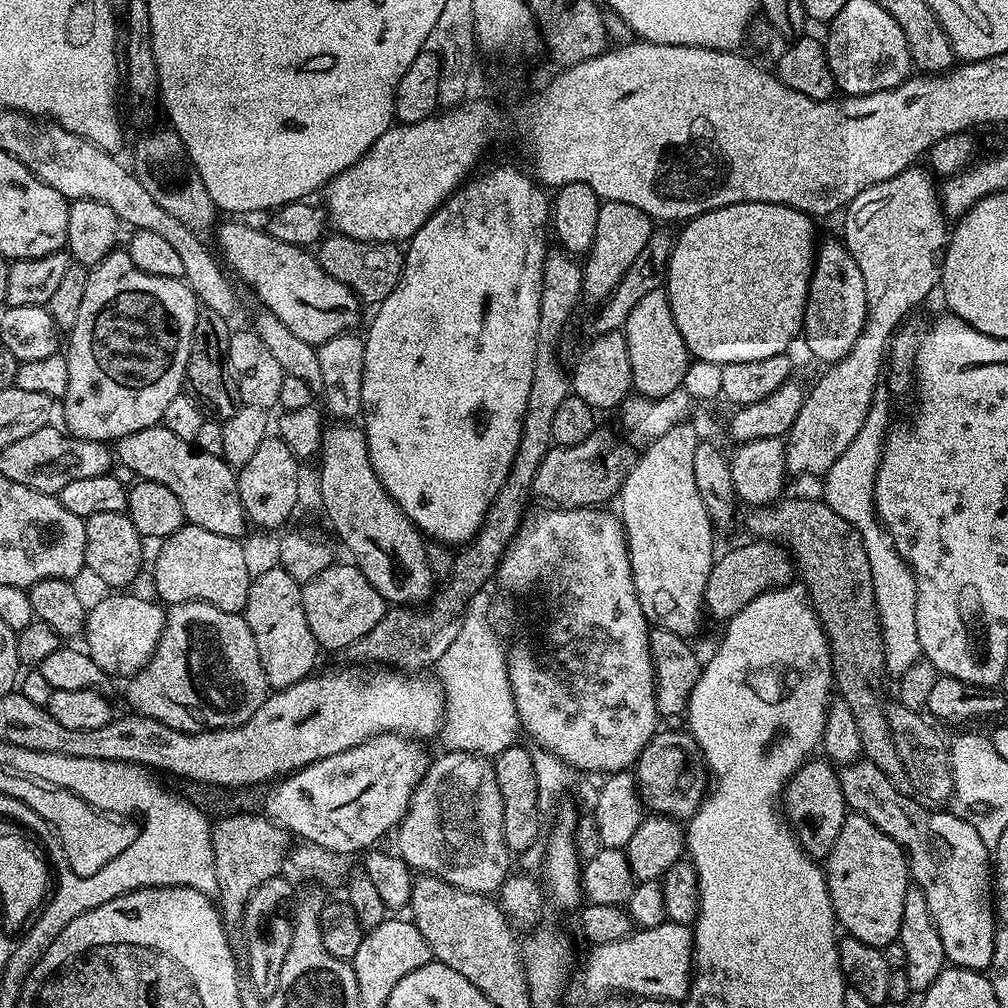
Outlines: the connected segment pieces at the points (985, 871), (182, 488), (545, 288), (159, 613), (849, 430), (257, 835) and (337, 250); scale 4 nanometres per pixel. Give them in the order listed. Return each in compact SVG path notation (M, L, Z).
M866 758L845 763L838 772L844 803L857 816L864 816L882 834L904 849L915 887L926 894L926 906L934 926L938 926L938 938L942 938L945 961L958 968L984 970L992 963L996 941L996 910L994 907L994 868L990 863L990 849L978 838L978 830L950 810L929 810L919 799L909 793L894 790L890 778Z
M163 426L126 434L115 441L114 456L119 467L121 464L129 468L133 477L162 482L162 486L168 487L178 497L178 502L182 502L187 523L202 526L202 530L211 530L213 534L243 537L246 517L236 485L237 473L223 456L206 454L195 443L178 438L178 434L170 434Z
M548 250L544 255L544 269L542 270L542 298L540 299L540 317L538 318L538 338L536 339L536 365L530 382L530 398L526 402L526 414L522 422L522 434L518 438L518 450L514 454L514 462L510 466L510 474L506 474L506 482L502 482L502 490L494 498L490 510L486 510L486 518L482 526L476 531L476 537L467 544L457 547L451 557L450 576L439 581L438 587L433 591L430 599L423 606L392 606L385 611L383 618L370 630L370 634L362 637L354 645L354 653L360 660L369 660L372 666L387 666L393 670L403 670L408 674L416 674L421 670L428 670L436 666L442 654L449 649L453 639L457 637L462 627L463 616L466 614L467 604L472 596L486 588L487 580L497 575L500 559L504 556L508 543L513 539L520 522L526 515L523 508L524 499L532 492L534 474L538 474L538 466L542 466L542 458L554 447L552 435L554 434L554 413L558 405L570 394L570 376L560 365L556 357L556 347L560 344L560 335L576 308L576 303L582 300L584 290L584 269L581 261L575 255L569 255L563 250Z
M109 594L102 598L102 602L87 609L82 633L83 647L88 657L109 677L131 678L148 665L148 659L162 638L166 615L165 605L152 600L143 600L140 596Z
M913 166L894 178L886 178L886 182L878 182L862 190L862 194L858 194L858 198L854 198L843 209L842 239L854 262L858 262L858 270L862 270L862 282L866 282L866 326L862 326L862 334L858 334L854 350L850 350L850 354L846 354L846 358L838 363L827 365L824 373L817 378L816 385L807 389L802 410L798 410L798 418L794 418L794 426L786 437L784 453L789 473L809 472L820 478L830 470L830 466L834 466L834 462L838 462L838 458L842 458L842 450L846 450L846 446L854 442L858 430L862 430L862 422L866 420L872 395L878 386L876 382L882 376L890 339L905 323L904 316L910 315L912 308L918 307L932 291L937 291L950 228L944 225L946 217L940 206L937 181L932 181L933 177L923 170Z
M236 812L233 816L224 816L220 821L212 824L212 849L214 850L214 870L216 871L216 886L218 892L218 907L220 915L224 917L224 931L235 934L241 931L246 920L246 902L262 882L270 878L281 875L280 867L286 864L290 856L289 833L280 828L277 824L272 824L268 817L263 814L251 816L248 812Z
M340 233L325 237L316 250L316 257L324 272L337 278L363 303L379 305L394 290L404 270L401 247L392 243L368 243L343 236Z

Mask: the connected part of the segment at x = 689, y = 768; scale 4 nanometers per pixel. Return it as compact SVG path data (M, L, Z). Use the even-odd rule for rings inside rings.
M687 730L657 731L636 759L634 775L641 802L653 813L670 816L674 820L691 820L706 796L706 765L697 749L696 739Z

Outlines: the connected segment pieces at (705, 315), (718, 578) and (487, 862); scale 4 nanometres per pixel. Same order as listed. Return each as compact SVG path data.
M731 204L725 208L715 208L713 212L704 212L693 216L683 225L684 228L675 237L672 253L666 269L666 291L674 322L678 326L678 334L682 334L682 342L686 342L689 353L697 360L714 362L715 364L733 364L734 362L758 362L758 358L774 358L774 354L782 354L791 349L791 344L797 343L804 326L804 307L808 297L808 283L812 277L812 266L818 247L816 228L813 217L806 212L800 212L785 204Z
M759 538L749 541L713 559L704 591L704 610L709 617L721 622L732 620L738 610L754 602L762 593L793 583L794 561L786 548Z
M445 751L443 755L429 763L422 782L414 790L404 819L394 832L395 851L417 873L437 876L467 892L499 893L510 875L510 853L502 834L502 794L494 778L492 760L470 752Z

